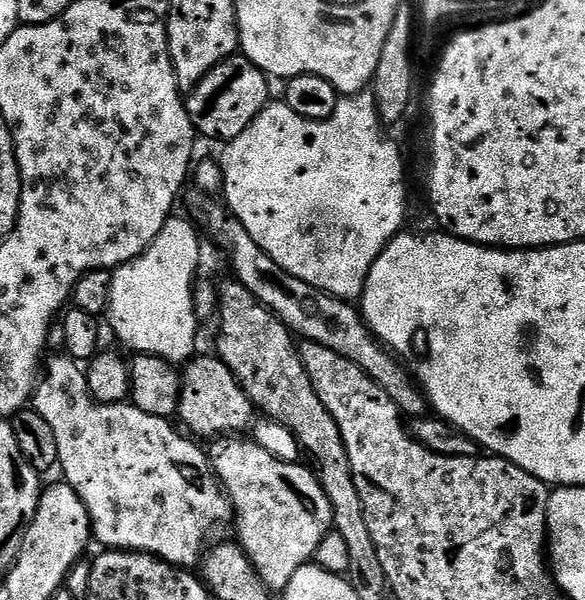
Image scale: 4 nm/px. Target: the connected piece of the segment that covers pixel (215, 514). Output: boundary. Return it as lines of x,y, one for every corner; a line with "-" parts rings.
66,356
52,357
52,362
47,366
47,379
40,381
35,387
33,395
33,408
41,416
45,416
45,421
49,423
49,428
53,428
53,436
57,436
57,456
59,457
58,469
63,470
61,474
62,481
81,496
85,508
89,512
91,521
91,532
96,543
100,542
100,547
108,550
136,550
142,554
151,554
155,558
165,560
170,566
180,568
195,568
200,565
201,559
205,553
205,547
208,545
207,537
211,534
211,529
218,522
230,523
233,518
233,507
215,476
215,469
211,466
211,459
208,451
203,450
198,441
190,437
182,438
177,431
170,425
172,424
166,418
149,416
149,412
141,412
133,404
112,404
109,402
97,402
91,396
91,390
87,386
87,375
84,367
73,358

